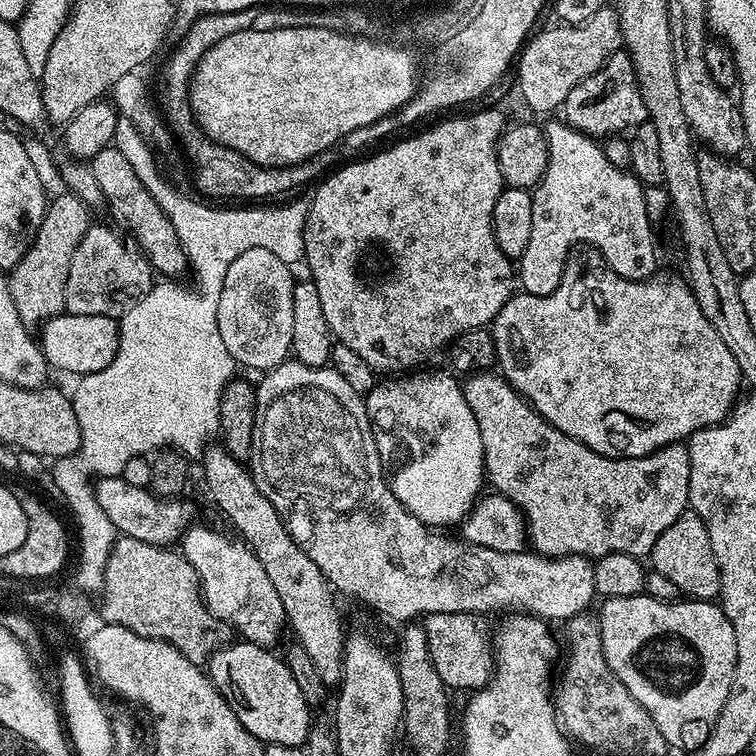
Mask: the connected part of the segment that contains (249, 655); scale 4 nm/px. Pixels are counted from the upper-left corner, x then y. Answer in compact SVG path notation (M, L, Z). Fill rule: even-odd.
M233 642L227 648L219 648L212 655L206 665L206 675L216 689L228 697L238 722L242 722L242 726L246 726L246 730L250 730L254 738L264 741L265 744L277 744L283 748L299 748L308 743L308 731L313 726L314 717L308 713L311 712L310 706L306 698L302 698L302 690L298 690L294 674L290 674L283 659L275 651L247 642Z

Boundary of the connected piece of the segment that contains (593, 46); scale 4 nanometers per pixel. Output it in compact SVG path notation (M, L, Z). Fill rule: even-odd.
M612 6L600 8L598 14L584 24L556 27L560 28L544 28L540 33L536 32L518 56L520 96L532 112L552 112L555 108L557 111L563 105L566 94L570 94L582 78L590 78L590 74L597 72L622 48L619 18Z

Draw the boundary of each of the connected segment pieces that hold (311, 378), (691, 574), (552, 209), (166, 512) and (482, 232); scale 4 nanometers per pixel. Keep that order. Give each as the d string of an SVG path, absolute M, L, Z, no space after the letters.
M289 358L276 368L269 368L263 373L264 376L255 385L256 390L256 421L254 422L254 434L252 435L252 454L250 457L250 471L258 490L262 494L272 492L272 488L280 488L280 492L296 492L296 496L304 496L300 504L308 504L308 496L316 496L320 504L336 504L340 508L340 589L341 593L349 592L352 596L357 596L364 604L373 604L384 616L389 616L392 620L402 620L401 622L412 622L417 618L423 618L430 614L458 614L459 612L500 612L505 610L523 610L525 613L538 616L541 620L549 622L567 622L572 616L578 615L589 607L588 603L596 596L594 586L595 563L587 556L542 556L535 550L525 550L518 553L502 553L501 551L487 549L486 546L474 545L456 538L450 540L446 536L439 536L439 531L430 530L429 525L423 524L392 492L388 485L388 477L383 462L380 461L378 446L374 442L373 426L368 421L368 405L365 397L361 393L354 391L350 387L350 382L342 378L335 368L325 366L315 368L306 366L295 358Z
M691 510L684 511L674 524L662 530L662 534L652 547L650 553L651 567L658 574L670 578L674 586L685 597L693 600L715 601L720 595L720 571L714 558L714 550L710 550L710 534L706 534L706 526L702 518Z
M552 119L556 120L550 121L544 128L544 137L548 143L546 172L536 187L531 189L530 242L518 261L519 287L535 296L550 294L560 284L570 250L583 244L600 249L605 262L622 278L649 279L657 271L656 240L652 237L652 220L648 217L648 204L644 201L645 185L631 171L614 166L608 161L603 147L593 137L572 128L563 119Z
M106 476L97 479L94 484L94 504L97 509L102 511L103 519L109 520L116 527L120 536L129 536L130 538L138 538L142 542L150 542L151 544L159 544L161 546L172 546L183 537L188 531L192 520L192 508L188 504L183 504L183 499L164 499L158 497L148 488L130 488L128 483L120 476Z
M484 108L469 116L456 116L453 120L444 120L441 124L370 157L369 160L360 160L357 164L345 163L315 185L316 193L308 200L308 217L304 223L303 263L308 264L307 275L314 286L318 286L322 310L326 313L326 322L333 337L339 343L350 346L350 350L354 350L354 354L358 354L362 362L375 368L377 373L400 374L423 365L420 363L431 352L439 353L462 334L491 325L502 306L506 306L506 302L514 295L514 264L506 254L502 254L502 250L498 250L492 225L494 202L498 202L498 194L506 187L496 153L496 146L505 127L506 119L496 108Z

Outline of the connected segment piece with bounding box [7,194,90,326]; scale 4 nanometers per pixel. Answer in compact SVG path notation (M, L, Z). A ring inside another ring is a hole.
M71 194L53 199L44 210L42 226L36 231L36 239L26 250L24 257L10 270L7 277L9 290L22 322L27 326L43 326L64 312L66 278L70 274L70 258L78 250L78 242L90 226L90 210Z

